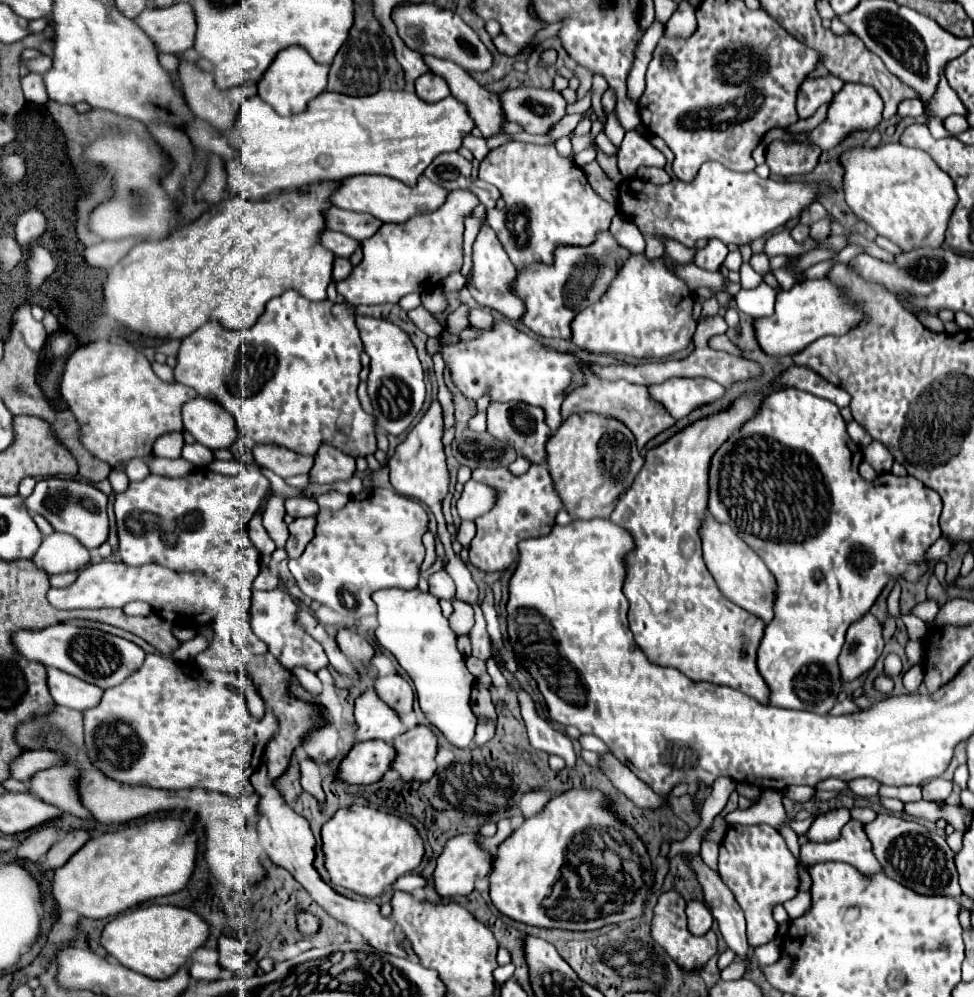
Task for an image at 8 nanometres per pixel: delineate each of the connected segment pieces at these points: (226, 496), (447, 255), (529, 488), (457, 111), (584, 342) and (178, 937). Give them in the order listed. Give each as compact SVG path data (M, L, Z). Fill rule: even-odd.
M252 465L248 471L236 477L220 475L210 469L194 469L180 479L148 475L142 481L130 483L128 489L122 493L116 493L116 499L114 499L120 559L126 565L158 563L174 571L202 571L210 575L212 579L220 581L220 585L228 593L226 605L228 605L228 615L232 623L234 643L240 649L246 649L250 653L266 653L268 647L252 633L248 625L248 607L252 605L252 581L260 573L260 553L248 535L248 525L270 491L272 491L270 481L260 473L256 465Z
M460 189L448 195L448 201L434 213L414 215L408 223L384 223L370 238L362 242L362 263L353 267L350 277L345 281L336 282L338 293L356 305L378 305L378 303L398 303L400 297L408 293L422 293L454 271L462 269L462 233L464 233L464 217L478 205L478 197L472 191Z
M532 465L522 477L514 477L506 467L474 469L472 479L496 489L496 503L486 515L476 519L478 531L470 547L470 563L486 573L502 573L518 559L516 543L520 539L548 535L556 523L554 519L558 511L564 509L564 505L552 485L548 467L544 465Z
M382 89L364 97L324 91L308 105L308 111L290 117L280 117L258 95L248 97L242 103L234 127L224 133L220 131L220 135L232 149L238 151L236 157L226 161L230 193L250 201L260 201L288 187L302 187L322 179L346 179L354 175L388 175L406 185L416 185L416 179L424 173L432 159L440 153L458 151L462 147L464 135L472 133L472 129L474 121L466 105L452 95L438 103L426 103L410 91Z
M632 253L624 265L620 267L616 279L610 281L606 293L594 305L582 309L572 321L572 341L592 353L604 355L630 355L636 359L662 359L672 353L686 349L692 343L692 335L696 331L696 321L692 317L694 309L694 293L688 285L666 265L666 257L658 257L656 261L648 261L644 253Z
M152 903L152 905L142 905L142 907L136 907L134 911L126 911L126 913L114 917L114 921L110 921L102 931L102 945L124 967L128 967L136 973L142 973L146 977L152 977L152 979L168 979L180 967L188 965L190 955L206 943L208 935L210 935L210 925L200 915L196 915L194 911L174 907L174 905L154 905Z

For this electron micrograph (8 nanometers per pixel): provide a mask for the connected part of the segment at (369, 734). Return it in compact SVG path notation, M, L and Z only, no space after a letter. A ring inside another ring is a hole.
M368 687L356 699L354 715L356 715L356 723L358 723L358 731L356 731L358 741L382 739L382 741L392 743L398 735L402 735L406 731L398 713L376 695L374 687Z

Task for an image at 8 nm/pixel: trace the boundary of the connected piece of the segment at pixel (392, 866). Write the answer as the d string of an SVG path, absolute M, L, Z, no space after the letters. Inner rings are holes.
M362 805L338 809L322 827L322 841L332 883L370 899L392 887L400 875L414 871L424 857L424 841L410 821Z

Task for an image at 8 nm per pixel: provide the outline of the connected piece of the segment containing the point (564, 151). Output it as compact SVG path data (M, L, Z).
M568 137L558 139L558 141L556 141L556 149L558 149L560 157L566 157L566 159L572 159L572 161L574 161L576 153L572 151L572 143L570 143L570 139L568 139Z

